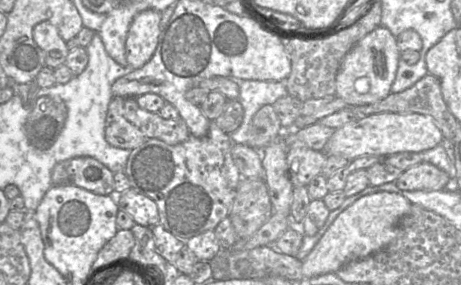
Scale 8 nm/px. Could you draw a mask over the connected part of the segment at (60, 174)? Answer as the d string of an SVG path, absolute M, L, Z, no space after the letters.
M92 157L59 162L51 173L53 185L75 185L98 195L116 196L114 173Z

